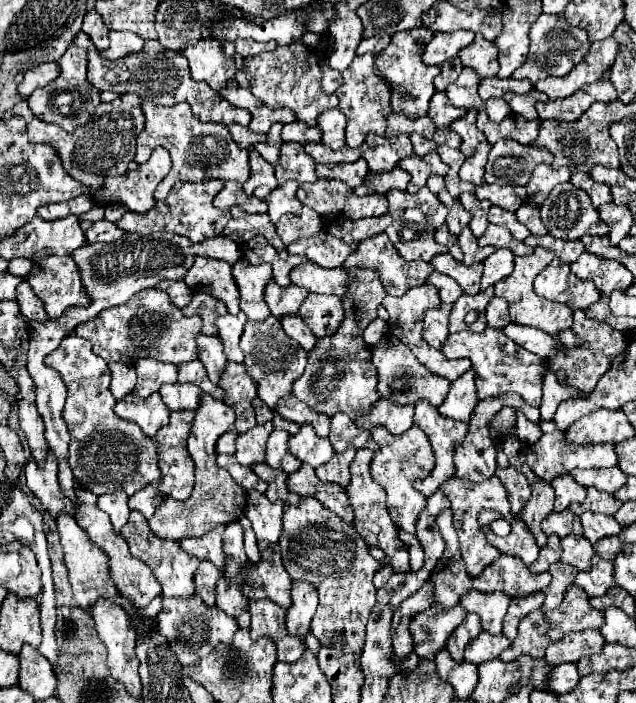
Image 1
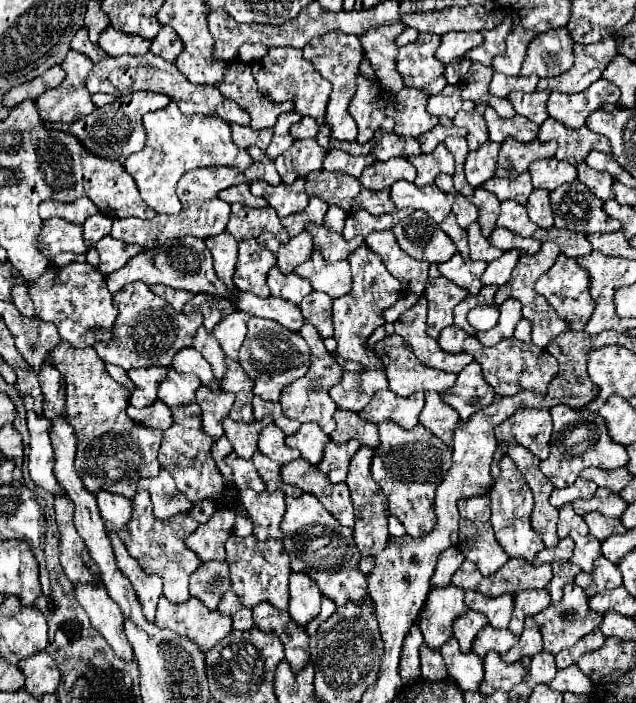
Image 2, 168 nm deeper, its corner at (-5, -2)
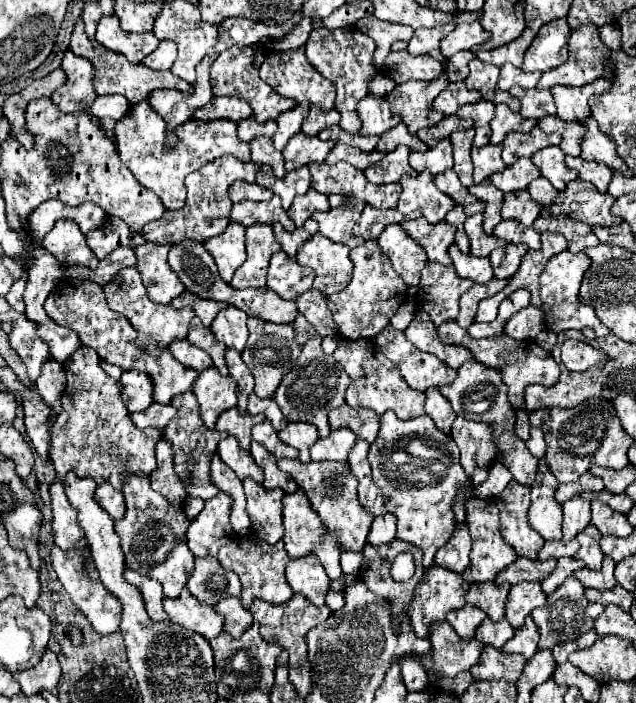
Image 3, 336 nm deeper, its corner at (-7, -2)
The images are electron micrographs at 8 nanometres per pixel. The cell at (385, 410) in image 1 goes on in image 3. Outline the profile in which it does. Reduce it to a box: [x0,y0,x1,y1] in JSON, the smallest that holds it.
[332,338,426,420]

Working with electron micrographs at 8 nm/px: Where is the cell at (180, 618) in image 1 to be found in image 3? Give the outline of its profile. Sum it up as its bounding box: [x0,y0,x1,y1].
[162,588,224,638]

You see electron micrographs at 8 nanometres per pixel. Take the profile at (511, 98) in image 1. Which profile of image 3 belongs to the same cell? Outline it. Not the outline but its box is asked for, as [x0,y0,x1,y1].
[510,86,556,120]

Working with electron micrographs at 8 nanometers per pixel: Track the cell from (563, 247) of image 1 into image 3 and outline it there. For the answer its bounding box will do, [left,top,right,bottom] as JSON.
[534,216,598,252]

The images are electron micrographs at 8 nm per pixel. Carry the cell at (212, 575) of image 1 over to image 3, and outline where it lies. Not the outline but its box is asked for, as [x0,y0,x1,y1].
[186,556,240,606]

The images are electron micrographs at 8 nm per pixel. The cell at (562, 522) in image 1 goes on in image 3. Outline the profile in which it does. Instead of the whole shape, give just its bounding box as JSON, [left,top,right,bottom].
[562,496,590,542]

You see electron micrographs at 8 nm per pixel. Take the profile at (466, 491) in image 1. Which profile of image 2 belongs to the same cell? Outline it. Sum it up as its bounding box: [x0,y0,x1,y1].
[458,496,508,576]

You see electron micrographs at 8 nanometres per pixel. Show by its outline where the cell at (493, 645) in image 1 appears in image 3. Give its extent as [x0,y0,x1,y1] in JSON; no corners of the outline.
[476,618,514,648]

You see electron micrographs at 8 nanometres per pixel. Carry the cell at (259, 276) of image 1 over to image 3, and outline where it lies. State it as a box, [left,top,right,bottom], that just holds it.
[232,224,280,288]

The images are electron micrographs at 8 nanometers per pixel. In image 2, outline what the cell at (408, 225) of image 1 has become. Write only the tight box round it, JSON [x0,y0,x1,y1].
[392,210,456,264]

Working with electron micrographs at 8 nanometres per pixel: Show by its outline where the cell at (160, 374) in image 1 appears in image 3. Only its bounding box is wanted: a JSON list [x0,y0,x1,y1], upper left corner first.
[120,370,154,412]

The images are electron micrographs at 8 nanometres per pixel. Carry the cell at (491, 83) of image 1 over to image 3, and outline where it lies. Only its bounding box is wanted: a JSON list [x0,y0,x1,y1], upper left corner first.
[498,64,538,90]

